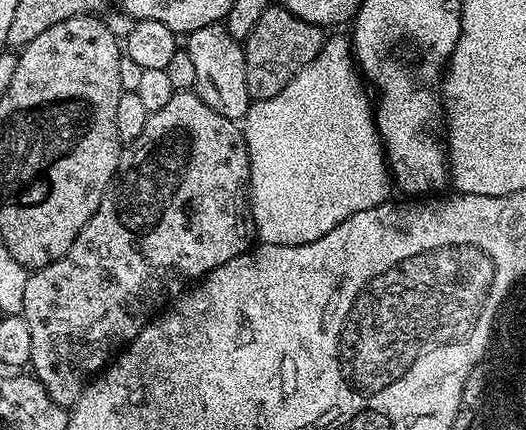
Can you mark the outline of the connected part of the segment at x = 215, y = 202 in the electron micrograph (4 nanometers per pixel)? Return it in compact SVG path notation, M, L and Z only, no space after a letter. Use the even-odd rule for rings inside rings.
M193 91L174 92L173 97L162 108L149 114L147 127L143 127L143 135L139 135L139 139L135 139L122 152L121 162L117 168L117 174L113 177L112 185L103 195L95 215L91 215L83 231L79 231L75 243L71 243L67 255L55 259L55 263L47 267L32 270L24 278L21 286L19 313L25 318L27 327L31 331L31 359L29 360L31 373L39 383L43 383L47 395L51 395L55 403L66 407L73 406L85 386L102 372L125 346L132 343L158 313L162 312L174 299L180 297L186 287L200 282L201 278L215 271L215 267L223 267L223 263L231 263L231 259L249 252L255 241L255 230L248 188L249 148L245 142L242 126L238 122L219 115L219 111L211 111L211 107L207 107L207 103L203 103L203 99L199 99Z

